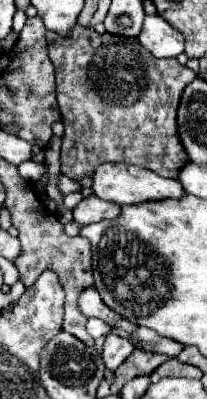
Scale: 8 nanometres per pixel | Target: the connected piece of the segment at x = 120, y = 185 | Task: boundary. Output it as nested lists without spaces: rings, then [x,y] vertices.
[[[102,163],[92,175],[92,191],[100,199],[118,203],[118,205],[132,205],[132,203],[142,203],[142,201],[166,199],[166,197],[176,199],[176,197],[184,195],[184,189],[176,179],[164,179],[150,169],[134,167],[134,165],[126,165],[126,163]]]

